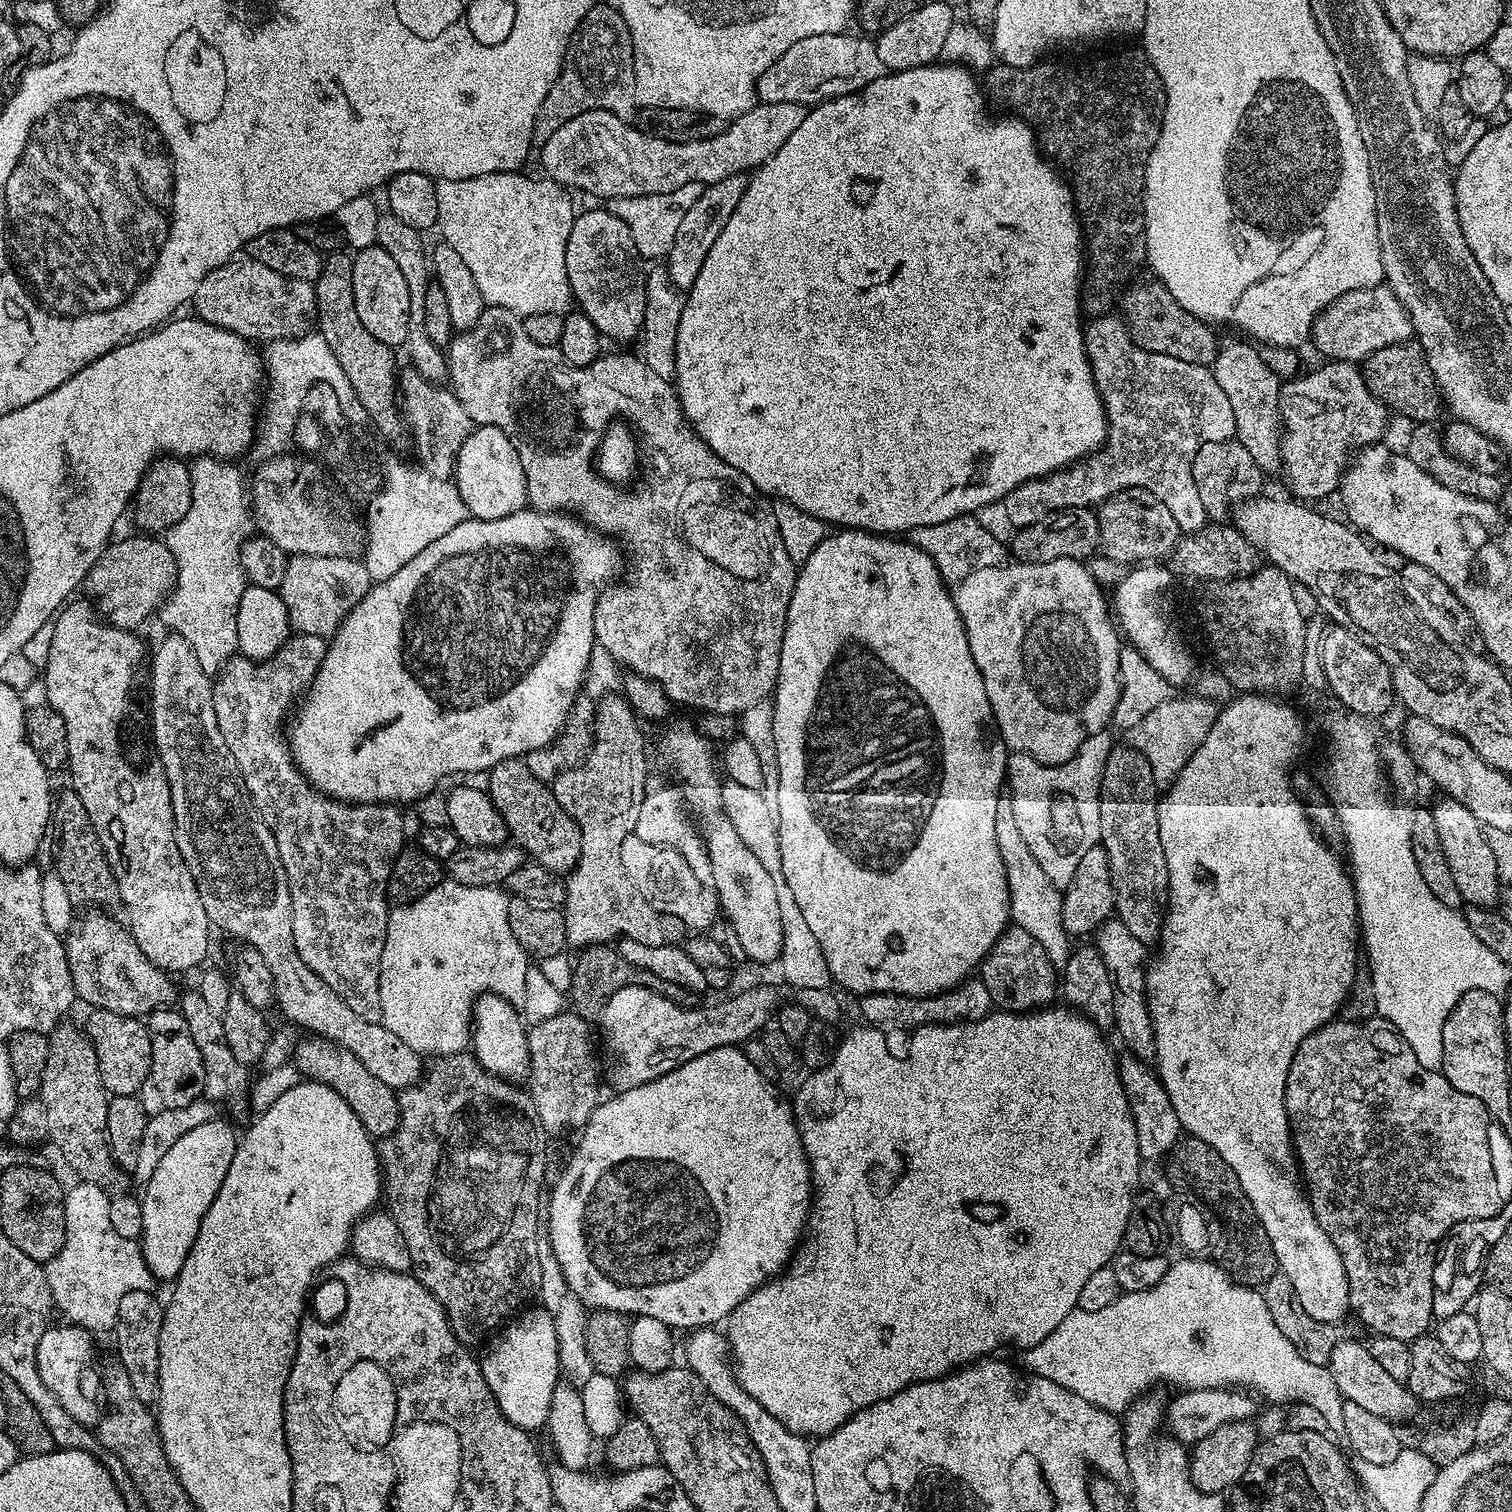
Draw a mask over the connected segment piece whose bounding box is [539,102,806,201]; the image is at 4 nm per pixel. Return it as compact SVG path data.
M774 102L773 104L757 103L744 116L738 116L725 127L722 134L709 140L664 140L654 138L650 134L642 134L631 123L617 118L606 110L590 110L570 118L570 122L562 122L550 138L539 149L540 164L545 168L547 179L556 181L565 189L577 188L580 192L589 192L592 196L604 196L605 201L617 200L623 196L649 196L650 194L666 194L670 190L678 190L678 186L687 184L703 184L705 186L718 182L722 178L751 173L765 164L802 126L806 108L794 102Z

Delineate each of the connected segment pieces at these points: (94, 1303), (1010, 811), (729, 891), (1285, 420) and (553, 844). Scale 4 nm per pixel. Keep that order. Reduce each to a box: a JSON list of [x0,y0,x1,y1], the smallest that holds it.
[[44,1180,156,1334],[994,795,1074,970],[656,727,786,964],[1280,360,1390,502],[488,759,582,874]]

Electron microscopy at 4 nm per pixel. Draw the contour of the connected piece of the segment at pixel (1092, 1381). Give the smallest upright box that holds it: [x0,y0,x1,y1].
[1023,1259,1345,1433]

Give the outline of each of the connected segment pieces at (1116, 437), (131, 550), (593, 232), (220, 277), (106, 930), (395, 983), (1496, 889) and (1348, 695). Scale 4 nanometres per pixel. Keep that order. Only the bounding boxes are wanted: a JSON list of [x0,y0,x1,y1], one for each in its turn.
[[983,314,1236,534],[82,534,176,630],[566,207,644,341],[195,254,316,342],[63,910,178,1018],[380,879,530,1058],[1430,798,1500,909],[1318,626,1394,718]]

